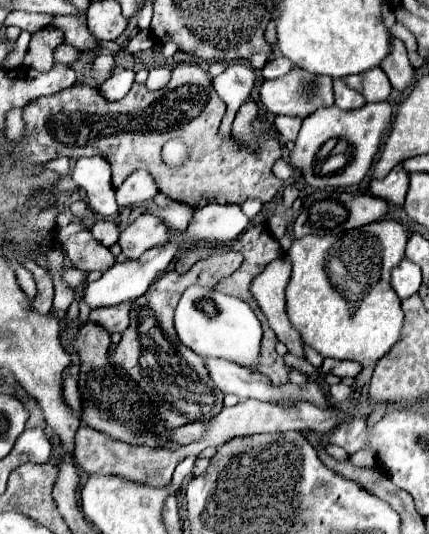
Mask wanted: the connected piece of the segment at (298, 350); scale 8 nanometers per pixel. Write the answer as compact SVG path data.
M282 256L272 262L254 282L252 282L252 294L262 308L262 312L268 318L270 328L276 332L278 340L286 344L288 352L304 358L304 344L300 338L300 332L290 324L286 314L286 296L284 290L290 282L292 264L288 256Z

